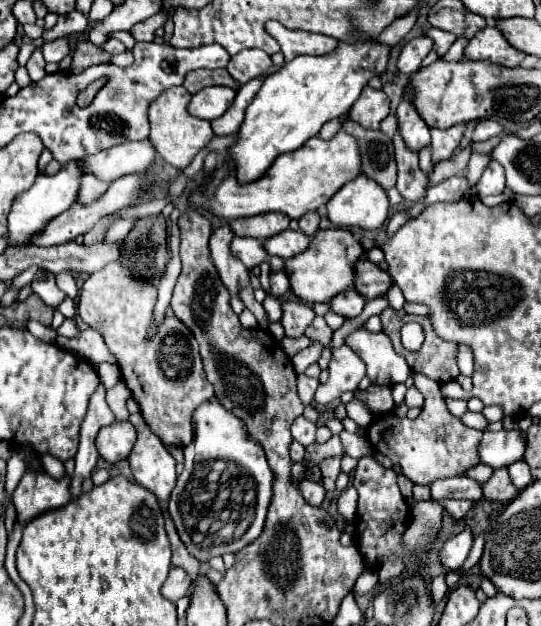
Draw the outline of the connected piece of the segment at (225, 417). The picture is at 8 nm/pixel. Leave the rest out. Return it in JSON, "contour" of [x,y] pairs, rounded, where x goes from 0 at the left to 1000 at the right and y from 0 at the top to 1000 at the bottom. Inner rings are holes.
{"contour":[[[397,634],[360,653],[357,676],[357,704],[338,717],[342,752],[327,762],[316,788],[312,823],[349,883],[379,899],[412,883],[438,883],[482,855],[501,804],[505,756],[486,714],[460,698],[453,676]],[[386,733],[405,736],[397,749],[386,746]]]}

